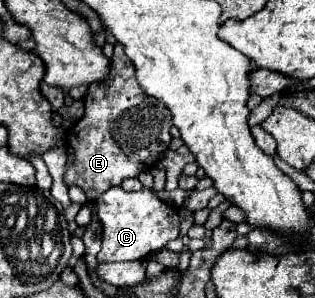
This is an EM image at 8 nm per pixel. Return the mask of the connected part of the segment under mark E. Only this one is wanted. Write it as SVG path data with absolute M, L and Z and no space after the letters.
M115 43L111 57L113 73L105 85L91 85L85 95L85 113L73 123L67 133L67 147L71 149L65 169L67 187L79 185L87 199L95 201L109 187L121 185L127 177L137 177L159 163L159 157L171 145L171 111L155 97L141 91L135 79L135 65L123 53L123 45Z

